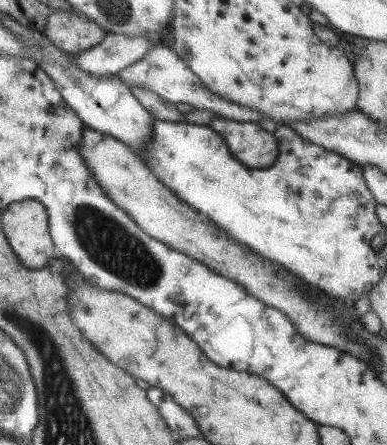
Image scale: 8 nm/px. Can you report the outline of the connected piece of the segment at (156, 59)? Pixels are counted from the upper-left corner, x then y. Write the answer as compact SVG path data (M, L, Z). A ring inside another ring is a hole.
M157 42L148 49L140 61L136 60L136 63L125 67L117 75L128 87L140 86L146 88L173 104L186 103L186 105L192 105L193 109L208 109L218 118L230 119L240 123L257 123L263 117L260 112L229 102L219 95L209 92L203 86L203 83L189 70L186 62L182 61L173 49Z

